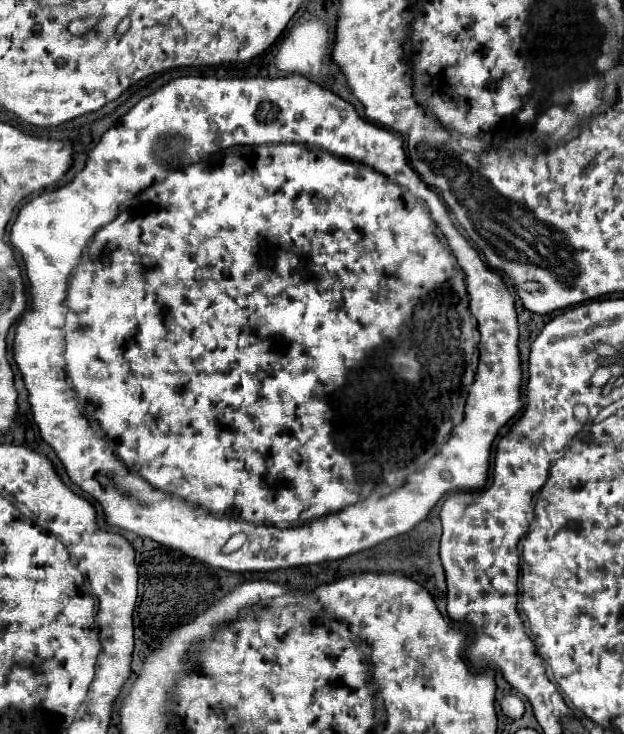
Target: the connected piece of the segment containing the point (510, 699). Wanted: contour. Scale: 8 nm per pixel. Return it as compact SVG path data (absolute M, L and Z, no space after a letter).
M514 694L504 696L504 700L500 702L500 708L510 718L520 718L524 714L524 702L518 696L514 696Z

